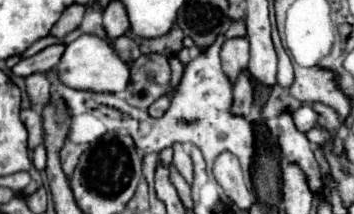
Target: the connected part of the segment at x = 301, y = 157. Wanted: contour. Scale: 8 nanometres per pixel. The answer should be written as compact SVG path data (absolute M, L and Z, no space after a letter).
M283 111L277 117L279 121L279 149L283 153L283 157L289 163L299 163L299 167L303 167L303 171L307 171L307 179L311 179L311 189L319 191L323 187L321 181L321 169L313 157L313 149L309 139L305 137L305 133L301 133L291 117L291 111Z

